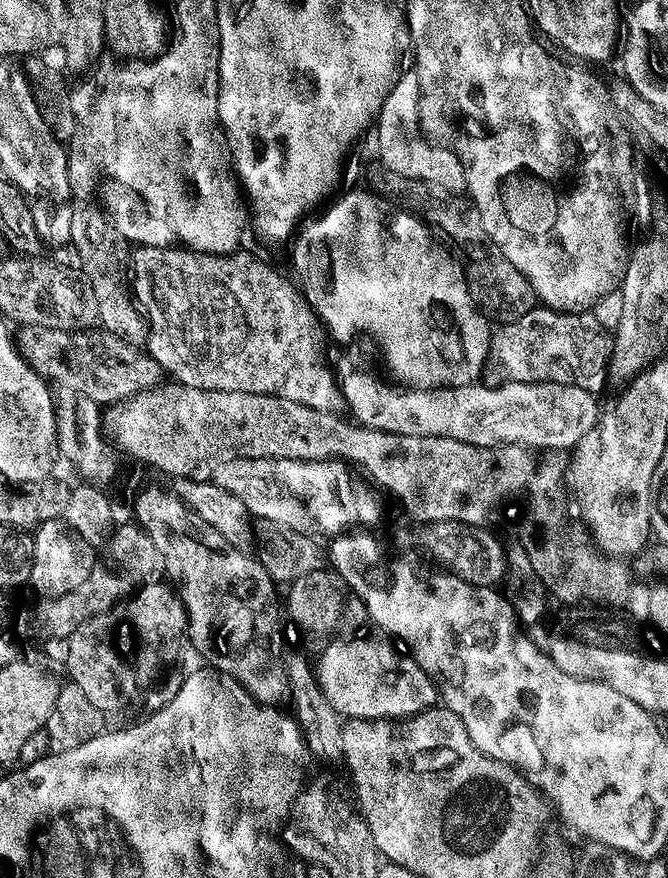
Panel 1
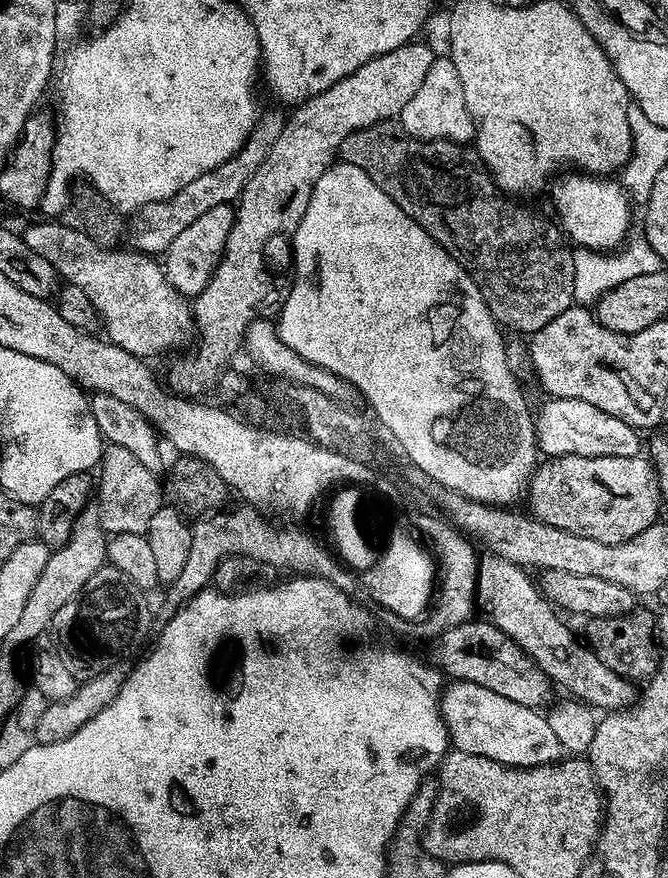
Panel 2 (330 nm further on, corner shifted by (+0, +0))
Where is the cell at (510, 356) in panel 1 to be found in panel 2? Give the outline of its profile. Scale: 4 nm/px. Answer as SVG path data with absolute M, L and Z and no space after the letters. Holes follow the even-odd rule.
M584 306L567 308L558 318L546 322L542 330L531 333L526 344L526 360L536 371L536 380L548 391L552 398L574 398L622 418L630 427L644 430L648 416L636 405L636 400L628 396L624 389L624 380L612 367L616 364L616 355L621 355L622 340L615 332L602 326L591 311Z

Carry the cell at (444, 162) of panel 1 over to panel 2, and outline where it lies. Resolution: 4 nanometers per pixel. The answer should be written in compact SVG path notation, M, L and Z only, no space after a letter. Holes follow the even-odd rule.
M437 55L414 98L402 106L398 123L415 140L449 140L465 146L475 141L476 127L462 94L462 82L458 70L454 70L454 62L447 55Z

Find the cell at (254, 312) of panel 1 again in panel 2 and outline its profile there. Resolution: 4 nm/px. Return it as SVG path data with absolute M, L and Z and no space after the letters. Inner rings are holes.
M48 218L23 229L22 235L26 246L30 246L34 254L42 254L67 283L82 286L86 298L90 298L100 316L107 339L122 346L122 350L149 358L155 352L186 343L191 336L193 339L194 317L189 301L170 286L163 267L157 261L155 264L151 255L135 250L116 252L115 247L103 248L80 229Z

